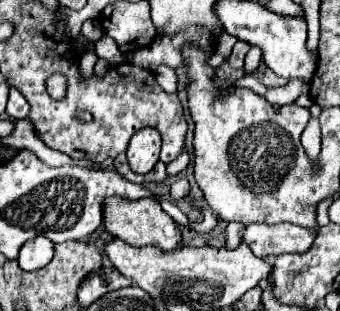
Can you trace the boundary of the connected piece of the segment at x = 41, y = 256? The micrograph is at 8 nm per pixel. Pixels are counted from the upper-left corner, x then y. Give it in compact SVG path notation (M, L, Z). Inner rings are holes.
M34 237L22 245L18 255L18 265L24 271L36 271L46 267L54 257L54 243L48 237Z

